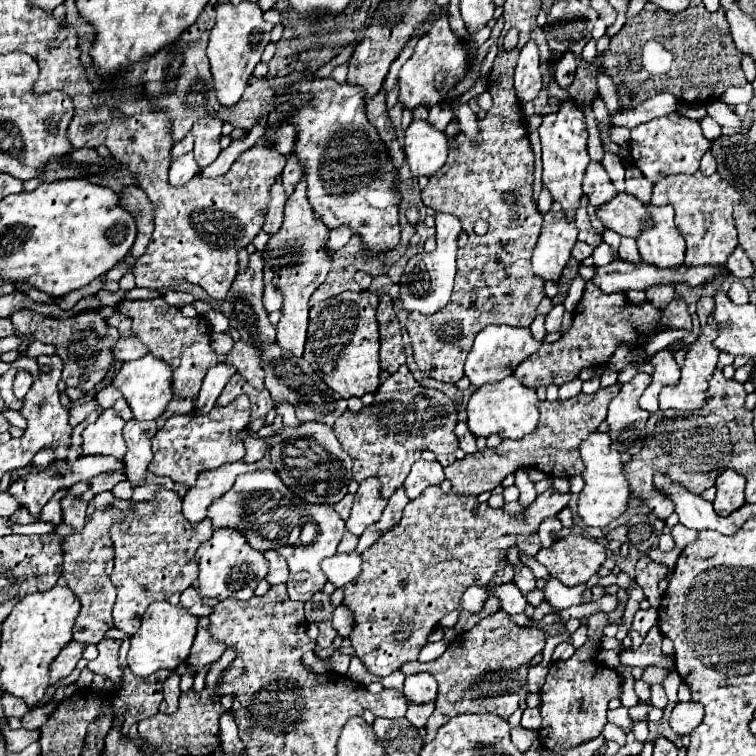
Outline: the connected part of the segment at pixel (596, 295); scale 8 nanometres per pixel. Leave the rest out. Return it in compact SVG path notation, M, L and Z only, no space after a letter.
M591 281L585 285L583 299L579 301L577 309L573 311L573 325L567 333L561 335L555 343L541 343L539 351L525 359L517 369L515 377L525 385L537 389L539 385L563 385L567 381L573 381L583 367L603 367L615 353L615 349L621 343L644 345L648 339L655 337L661 331L667 329L683 329L691 333L693 323L691 315L687 311L687 303L683 299L673 299L665 309L653 307L649 301L643 305L633 305L623 293L601 293Z

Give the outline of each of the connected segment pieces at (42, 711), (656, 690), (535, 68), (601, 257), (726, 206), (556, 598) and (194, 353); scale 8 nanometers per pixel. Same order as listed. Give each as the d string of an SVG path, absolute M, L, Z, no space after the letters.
M47 703L47 705L43 705L43 707L33 707L33 709L29 709L27 711L27 715L23 715L23 719L21 719L21 725L23 725L23 729L39 729L45 721L47 721L47 717L51 715L51 711L57 707L57 703Z
M653 685L651 687L651 701L649 701L653 707L665 707L669 701L667 701L667 693L663 689L663 685Z
M529 41L519 55L519 65L515 69L515 89L521 103L527 103L537 97L543 77L539 69L539 47L535 41Z
M601 243L601 245L595 247L595 251L593 251L593 259L595 259L595 265L599 267L599 265L607 265L607 263L611 263L615 257L613 257L609 245L607 245L607 243Z
M701 171L693 175L669 175L653 187L653 205L671 205L675 209L675 223L687 241L687 267L723 267L727 257L737 247L737 231L733 221L733 205L745 201L741 191L727 183L719 173L705 177Z
M549 579L543 593L545 593L545 599L551 605L555 605L557 609L567 609L571 605L581 605L583 603L583 591L585 591L585 585L567 587L559 579Z
M163 297L149 299L149 301L123 301L119 305L119 311L133 319L133 331L135 335L149 347L149 351L173 365L173 393L175 397L189 397L197 395L201 381L209 367L219 363L217 353L209 345L209 325L203 317L187 319L181 309L171 307L163 301Z

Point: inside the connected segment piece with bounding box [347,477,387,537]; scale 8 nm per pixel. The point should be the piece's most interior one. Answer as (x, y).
(368, 505)

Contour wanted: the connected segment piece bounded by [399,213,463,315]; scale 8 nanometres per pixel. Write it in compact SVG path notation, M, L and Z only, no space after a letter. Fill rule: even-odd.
M437 213L435 215L435 229L437 229L437 249L433 253L421 253L409 259L403 275L401 275L401 305L407 311L419 311L423 315L437 313L443 305L447 305L453 279L455 279L455 255L457 255L457 237L461 233L461 223L457 215Z

